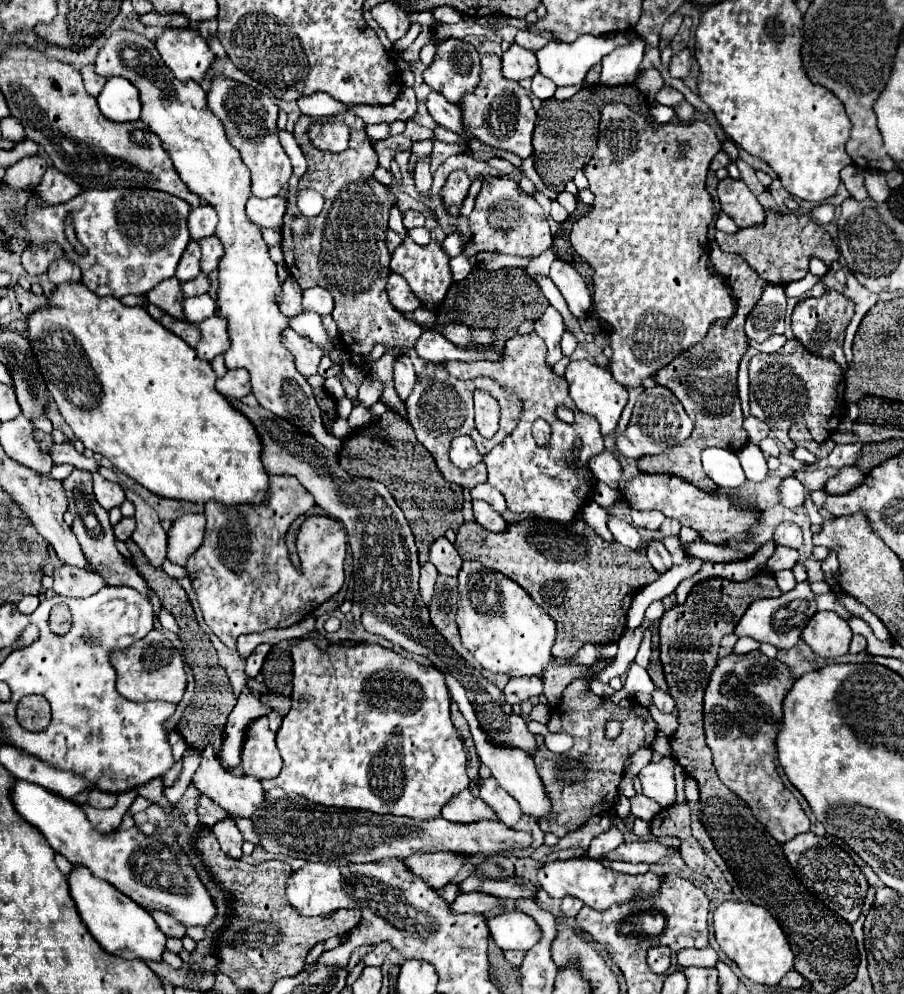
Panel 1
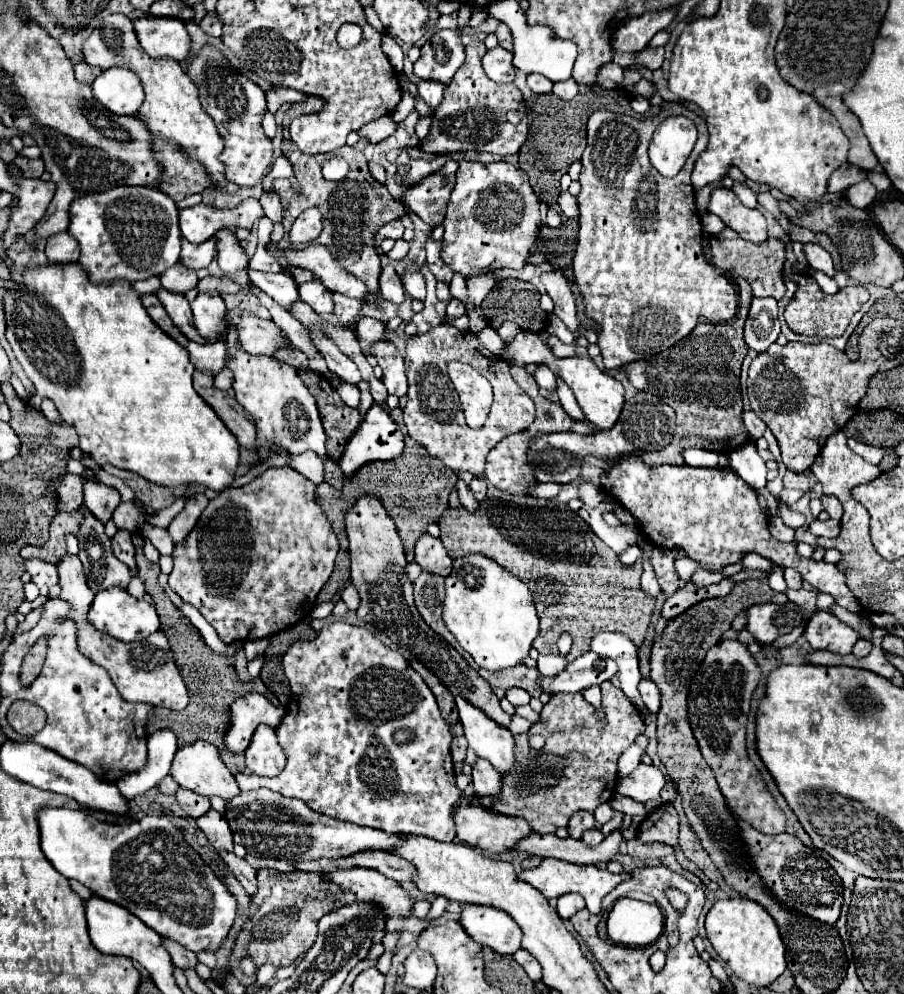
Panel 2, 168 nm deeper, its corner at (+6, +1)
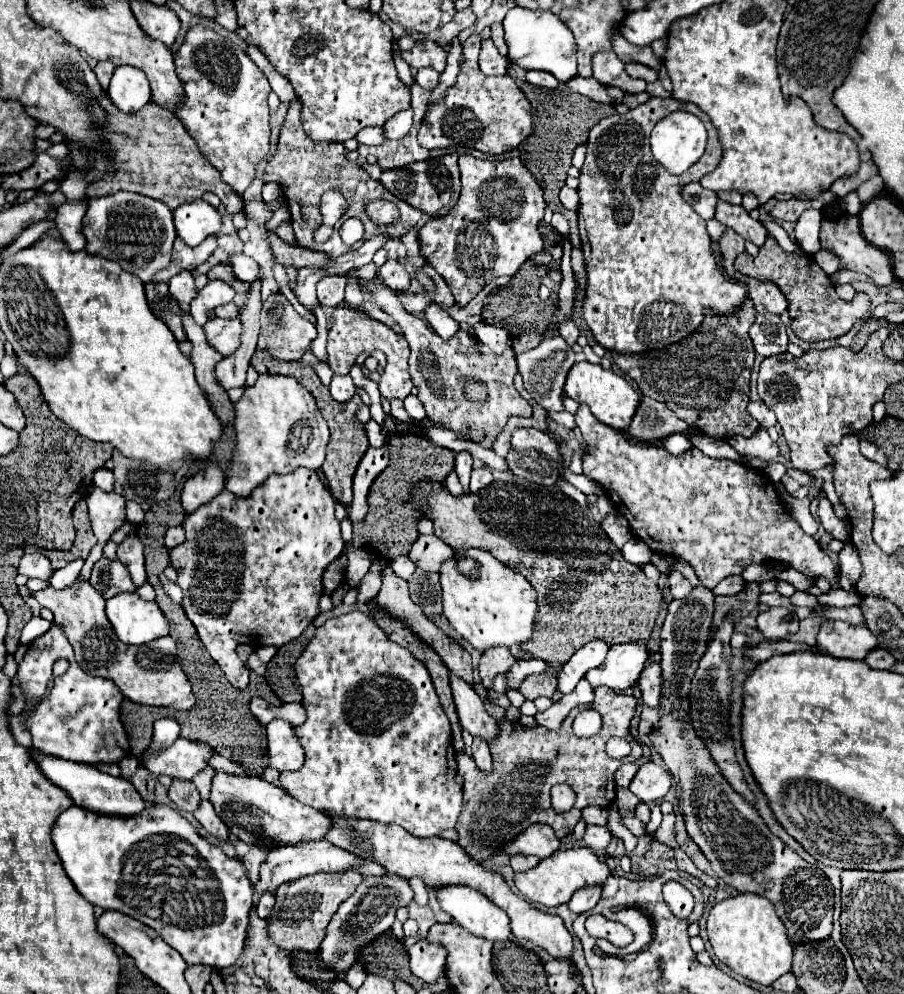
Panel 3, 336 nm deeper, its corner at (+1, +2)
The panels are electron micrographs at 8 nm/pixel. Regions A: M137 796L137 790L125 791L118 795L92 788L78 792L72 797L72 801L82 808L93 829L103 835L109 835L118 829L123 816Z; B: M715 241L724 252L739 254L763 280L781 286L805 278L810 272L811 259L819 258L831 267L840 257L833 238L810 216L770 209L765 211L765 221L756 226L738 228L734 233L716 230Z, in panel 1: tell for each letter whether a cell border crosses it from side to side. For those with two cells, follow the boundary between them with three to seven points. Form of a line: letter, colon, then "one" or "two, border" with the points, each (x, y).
A: two, border (91, 789), (87, 798), (94, 807), (112, 807), (117, 802), (118, 795)
B: one

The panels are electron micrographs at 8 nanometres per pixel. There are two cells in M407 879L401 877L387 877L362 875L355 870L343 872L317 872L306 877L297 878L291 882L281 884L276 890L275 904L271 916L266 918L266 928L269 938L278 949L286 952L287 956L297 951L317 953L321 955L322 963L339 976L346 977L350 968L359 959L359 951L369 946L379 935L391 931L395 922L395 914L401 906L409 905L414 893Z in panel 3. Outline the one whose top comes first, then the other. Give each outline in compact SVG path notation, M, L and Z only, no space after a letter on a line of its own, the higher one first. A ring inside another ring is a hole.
M355 869L336 873L317 872L281 884L274 893L275 904L271 916L265 919L269 938L278 949L285 951L287 956L297 951L317 953L333 914L342 902L354 894L361 882L363 875Z
M364 875L363 882L350 898L342 902L326 927L324 939L317 950L322 963L334 974L346 977L358 961L359 951L378 939L379 935L391 931L398 908L409 905L413 899L410 887L408 880L401 877Z

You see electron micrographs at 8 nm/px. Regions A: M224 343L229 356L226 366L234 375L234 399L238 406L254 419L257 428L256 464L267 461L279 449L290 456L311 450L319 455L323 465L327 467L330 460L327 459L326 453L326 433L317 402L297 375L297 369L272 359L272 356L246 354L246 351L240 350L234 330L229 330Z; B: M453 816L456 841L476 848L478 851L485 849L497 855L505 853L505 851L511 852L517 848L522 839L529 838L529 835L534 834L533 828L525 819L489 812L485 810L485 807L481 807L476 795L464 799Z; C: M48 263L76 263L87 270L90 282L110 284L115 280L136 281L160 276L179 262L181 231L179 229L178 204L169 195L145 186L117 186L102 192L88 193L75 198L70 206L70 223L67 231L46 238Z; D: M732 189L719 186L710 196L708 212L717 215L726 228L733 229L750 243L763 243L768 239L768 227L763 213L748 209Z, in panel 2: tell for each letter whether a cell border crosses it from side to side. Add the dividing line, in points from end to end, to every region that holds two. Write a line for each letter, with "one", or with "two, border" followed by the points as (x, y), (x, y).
A: one
B: one
C: two, border (66, 231), (78, 243), (78, 261)
D: one

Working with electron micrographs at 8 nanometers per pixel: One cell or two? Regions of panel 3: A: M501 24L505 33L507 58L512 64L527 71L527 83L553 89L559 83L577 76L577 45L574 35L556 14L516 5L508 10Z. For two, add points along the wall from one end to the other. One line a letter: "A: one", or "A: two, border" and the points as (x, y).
A: two, border (527, 71), (529, 69), (549, 71), (558, 83)

